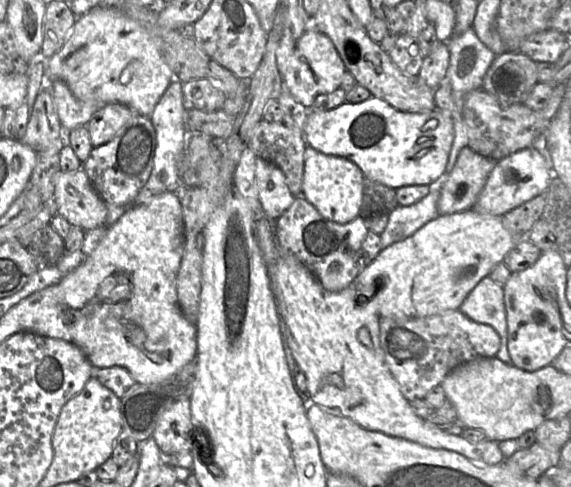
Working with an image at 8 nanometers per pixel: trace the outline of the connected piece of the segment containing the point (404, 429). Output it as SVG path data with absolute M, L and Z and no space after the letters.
M279 250L274 266L270 269L270 285L276 300L278 312L283 322L287 343L291 353L307 379L307 393L311 402L322 408L338 410L340 414L364 429L381 432L389 436L406 439L433 449L457 452L471 461L486 466L504 462L504 456L495 441L486 439L471 443L461 436L449 434L415 414L400 387L392 376L380 345L380 317L375 307L371 307L371 297L364 300L352 284L331 292L322 287L313 274L296 258Z

